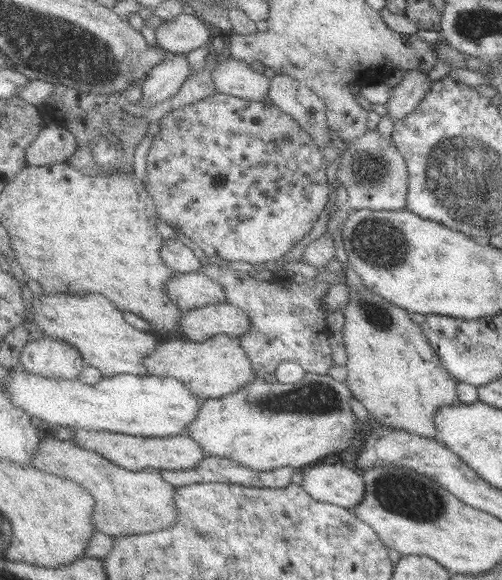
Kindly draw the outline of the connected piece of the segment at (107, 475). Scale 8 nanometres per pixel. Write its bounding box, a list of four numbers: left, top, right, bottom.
[32,434,178,538]

